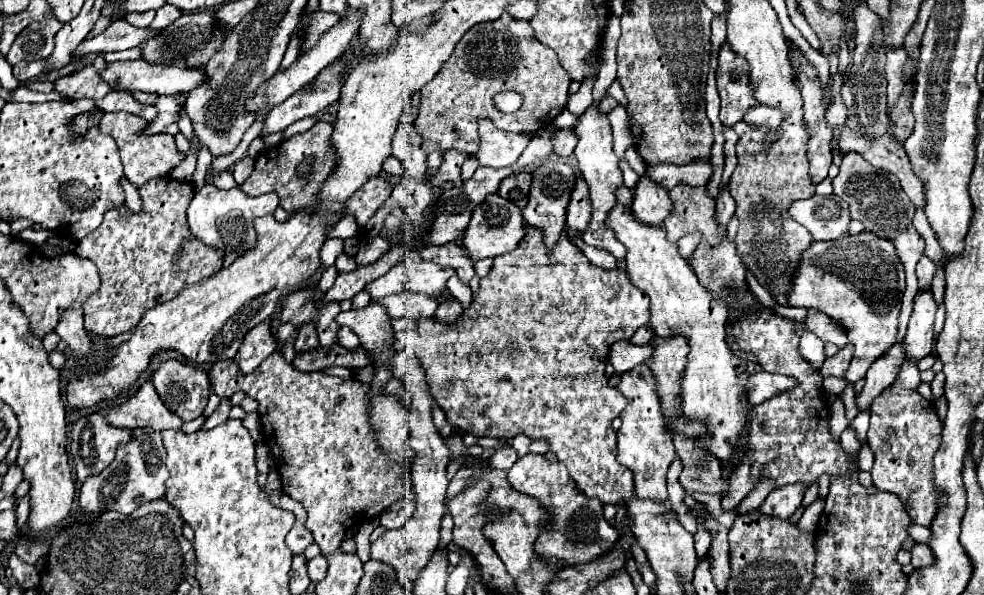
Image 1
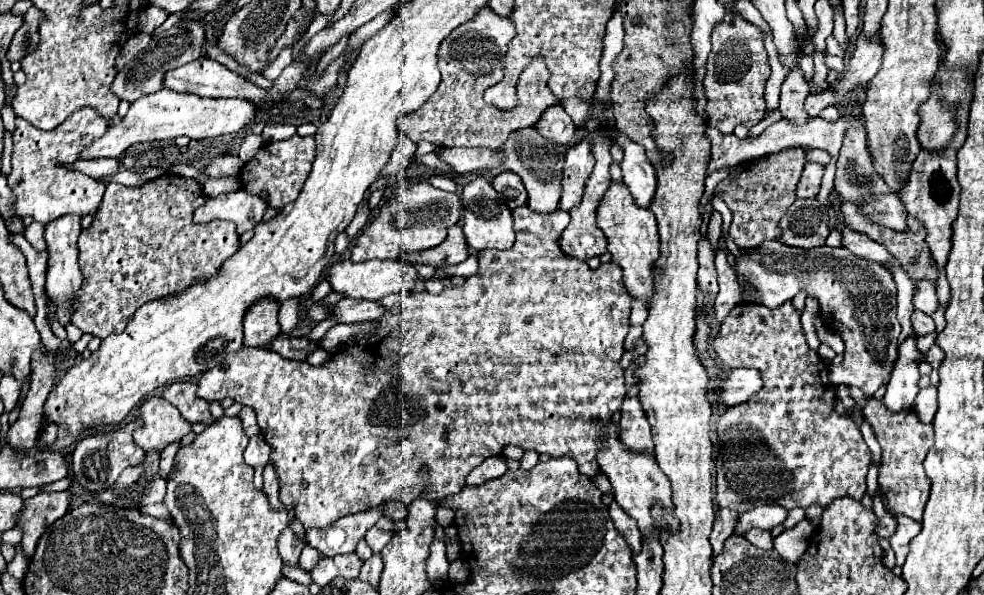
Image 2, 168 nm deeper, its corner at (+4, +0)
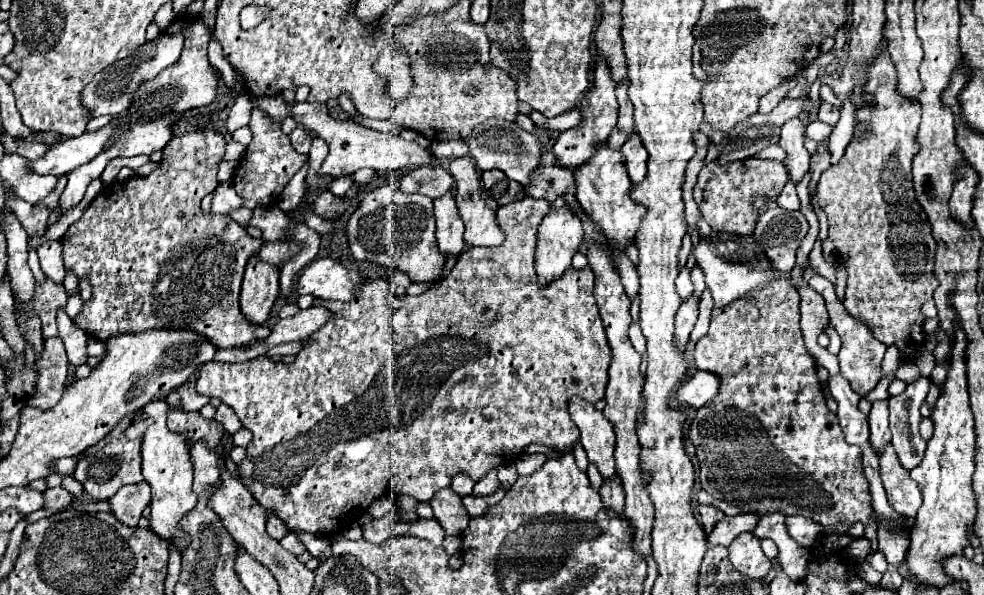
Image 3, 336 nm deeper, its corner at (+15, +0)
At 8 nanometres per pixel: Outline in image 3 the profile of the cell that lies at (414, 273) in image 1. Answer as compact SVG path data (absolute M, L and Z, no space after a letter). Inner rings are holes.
M330 257L314 259L302 271L296 283L296 291L300 295L314 295L326 301L340 301L346 303L356 295L356 287L364 283L364 275L360 271L346 269L340 261Z

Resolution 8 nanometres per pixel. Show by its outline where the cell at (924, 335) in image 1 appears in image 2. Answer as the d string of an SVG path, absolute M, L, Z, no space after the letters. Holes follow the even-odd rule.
M911 335L899 347L899 363L895 363L895 371L891 373L891 381L887 383L887 391L883 397L883 405L889 411L911 411L913 401L919 393L919 369L917 363L921 361L921 353L915 347L915 335Z

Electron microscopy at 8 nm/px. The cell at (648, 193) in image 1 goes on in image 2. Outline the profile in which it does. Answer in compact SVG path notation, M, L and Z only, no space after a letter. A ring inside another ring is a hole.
M613 131L611 139L613 139L613 143L619 143L625 151L625 157L621 161L623 181L631 189L633 199L641 207L649 207L651 199L655 195L655 189L657 189L657 175L655 175L653 163L649 161L649 157L645 155L645 149L641 145L629 141L619 131Z

